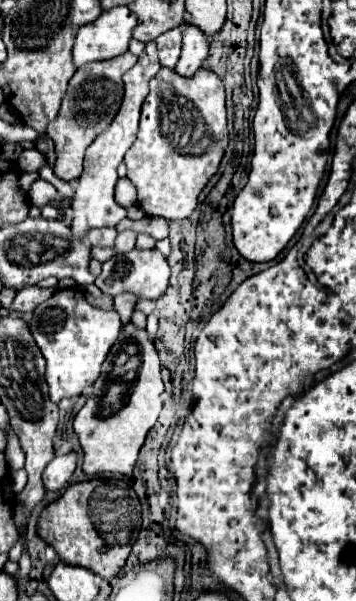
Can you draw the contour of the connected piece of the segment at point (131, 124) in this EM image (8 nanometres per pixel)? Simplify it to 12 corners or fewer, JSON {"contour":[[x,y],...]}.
{"contour":[[155,42],[123,76],[115,120],[87,148],[71,202],[73,236],[117,226],[117,168],[135,142]]}

